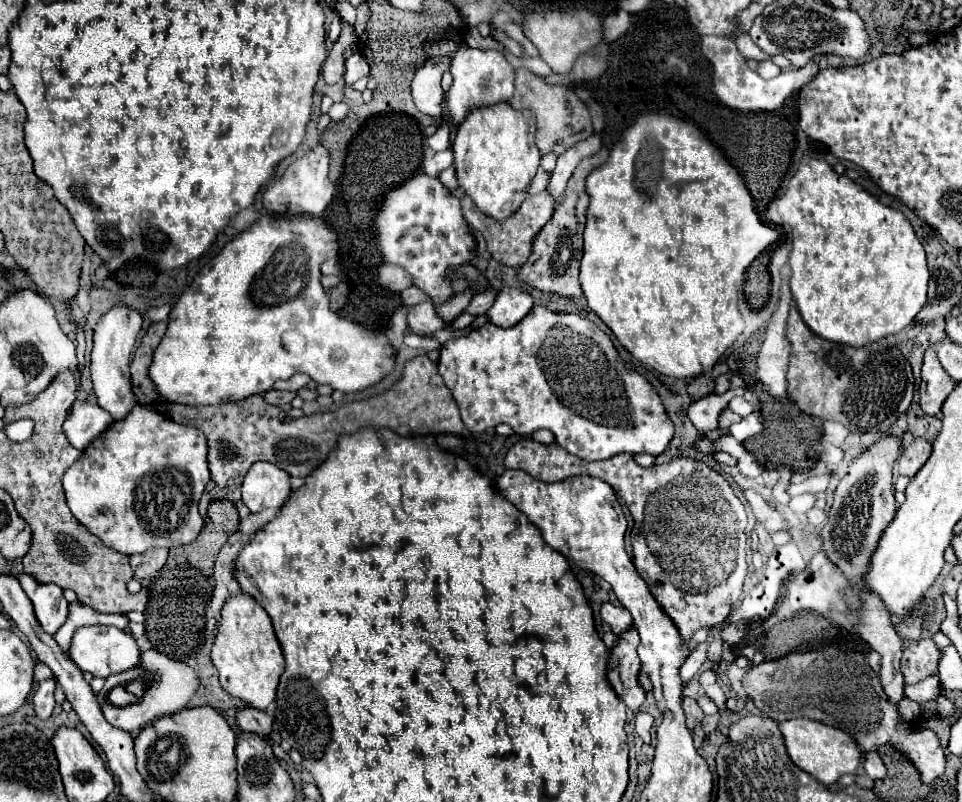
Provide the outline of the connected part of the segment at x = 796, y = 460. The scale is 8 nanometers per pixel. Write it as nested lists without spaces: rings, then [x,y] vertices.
[[[774,401],[768,403],[766,409],[762,409],[764,417],[764,429],[756,437],[744,441],[744,449],[754,455],[754,459],[764,467],[764,469],[776,469],[778,465],[790,465],[796,471],[810,469],[816,465],[816,457],[812,447],[812,441],[816,441],[822,435],[822,421],[810,415],[800,413],[790,401]]]

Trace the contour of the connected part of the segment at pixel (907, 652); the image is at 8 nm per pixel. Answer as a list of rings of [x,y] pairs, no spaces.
[[[922,639],[904,649],[900,669],[906,683],[918,683],[938,671],[940,651],[932,639]]]

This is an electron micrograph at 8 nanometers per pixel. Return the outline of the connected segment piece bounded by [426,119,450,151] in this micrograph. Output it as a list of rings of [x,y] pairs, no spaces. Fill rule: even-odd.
[[[446,119],[442,121],[442,127],[440,127],[432,137],[428,137],[426,143],[428,143],[428,147],[434,149],[434,151],[444,151],[444,149],[450,147],[450,143],[448,143],[448,125],[446,125]]]

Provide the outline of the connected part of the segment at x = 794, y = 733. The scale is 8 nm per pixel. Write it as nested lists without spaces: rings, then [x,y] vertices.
[[[800,717],[800,719],[790,719],[780,723],[780,729],[784,733],[786,749],[792,761],[824,785],[836,783],[838,777],[844,773],[854,773],[860,765],[860,759],[862,759],[860,745],[854,741],[852,735],[848,735],[838,727],[830,727],[826,723]]]

